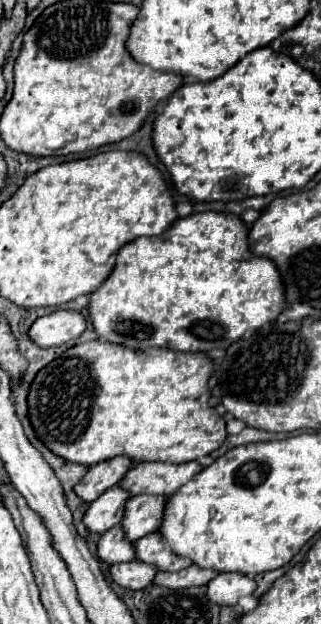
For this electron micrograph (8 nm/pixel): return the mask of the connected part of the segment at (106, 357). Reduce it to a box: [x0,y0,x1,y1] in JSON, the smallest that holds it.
[28,342,226,466]

